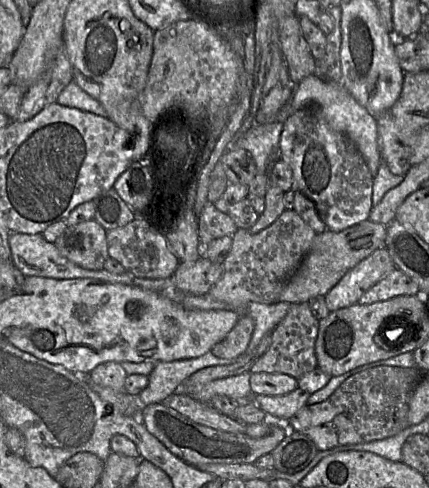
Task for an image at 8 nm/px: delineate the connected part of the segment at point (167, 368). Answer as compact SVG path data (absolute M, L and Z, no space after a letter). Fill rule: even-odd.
M209 351L197 358L157 362L149 375L148 385L138 397L143 408L150 404L160 404L195 372L206 367L227 365L233 361L218 358Z

